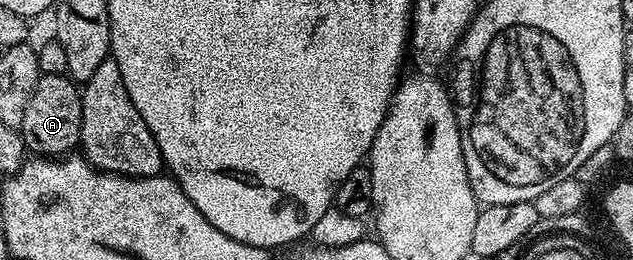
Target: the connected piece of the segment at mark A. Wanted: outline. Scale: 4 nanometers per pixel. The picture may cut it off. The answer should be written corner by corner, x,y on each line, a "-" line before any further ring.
39,75
36,90
28,98
24,122
20,129
27,153
38,158
62,158
79,147
82,138
82,94
69,75

